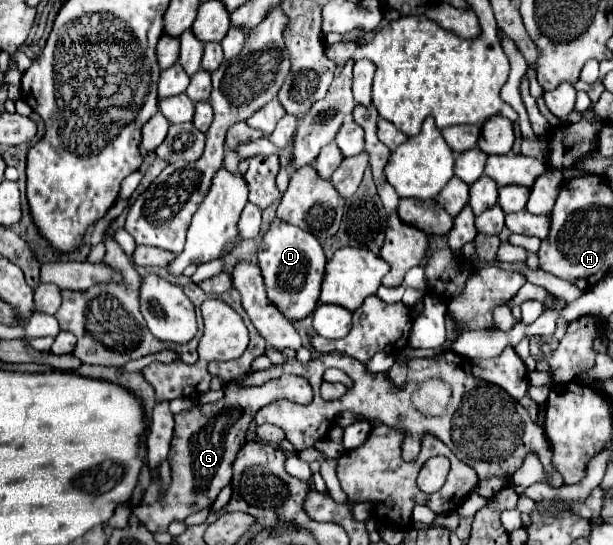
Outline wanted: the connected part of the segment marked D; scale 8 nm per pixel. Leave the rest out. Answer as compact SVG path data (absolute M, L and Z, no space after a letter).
M274 217L268 231L262 237L262 245L258 249L258 265L262 269L264 283L268 287L270 301L294 323L308 317L316 301L320 297L320 283L324 277L326 257L322 245L312 233L302 231L296 225L288 225Z

